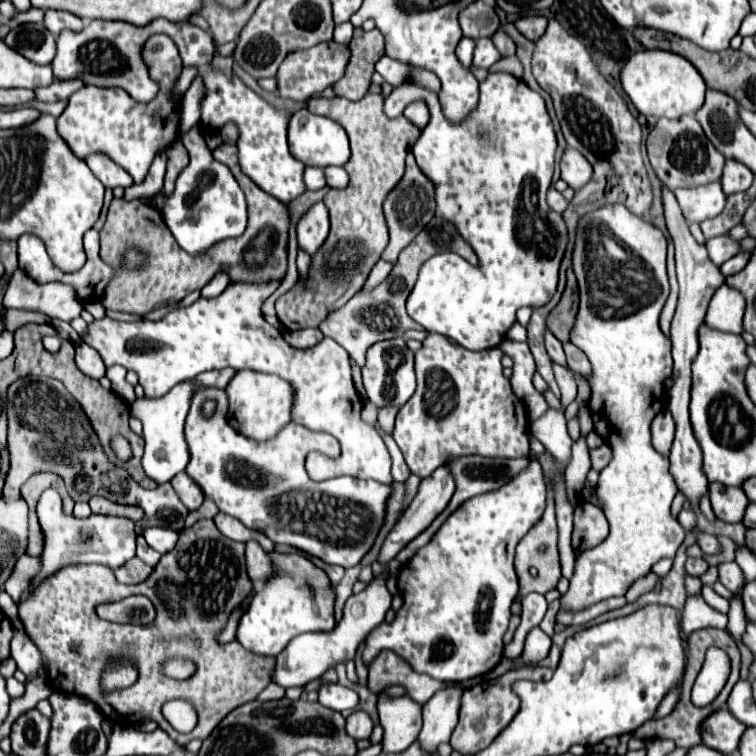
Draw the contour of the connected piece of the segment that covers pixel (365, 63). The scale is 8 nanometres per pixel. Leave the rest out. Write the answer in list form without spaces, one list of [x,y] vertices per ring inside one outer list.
[[[355,29],[355,35],[353,35],[353,41],[349,43],[349,49],[351,49],[351,59],[347,63],[345,75],[333,85],[333,89],[335,89],[337,97],[345,97],[349,101],[359,101],[369,91],[371,77],[375,73],[375,63],[385,55],[385,51],[383,51],[383,37],[381,37],[381,33],[377,33],[377,29],[369,31],[369,33],[365,33],[363,29]]]

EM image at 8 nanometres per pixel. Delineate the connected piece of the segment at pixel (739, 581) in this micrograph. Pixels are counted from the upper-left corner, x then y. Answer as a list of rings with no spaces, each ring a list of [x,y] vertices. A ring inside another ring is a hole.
[[[721,563],[719,565],[719,581],[731,591],[731,593],[739,593],[745,587],[745,575],[739,569],[737,563]]]

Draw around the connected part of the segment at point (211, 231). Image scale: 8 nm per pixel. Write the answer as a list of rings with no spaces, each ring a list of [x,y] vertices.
[[[185,135],[183,145],[189,151],[189,165],[181,171],[175,183],[175,191],[167,197],[163,207],[163,219],[175,241],[191,257],[207,253],[215,243],[239,237],[247,227],[247,201],[245,195],[231,175],[229,167],[219,163],[205,141],[197,135]]]

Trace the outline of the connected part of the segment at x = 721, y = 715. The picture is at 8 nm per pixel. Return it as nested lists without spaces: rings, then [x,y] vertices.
[[[725,707],[705,719],[703,743],[715,751],[721,751],[723,755],[733,755],[739,749],[745,729],[747,727],[741,725],[741,721],[737,721]]]

